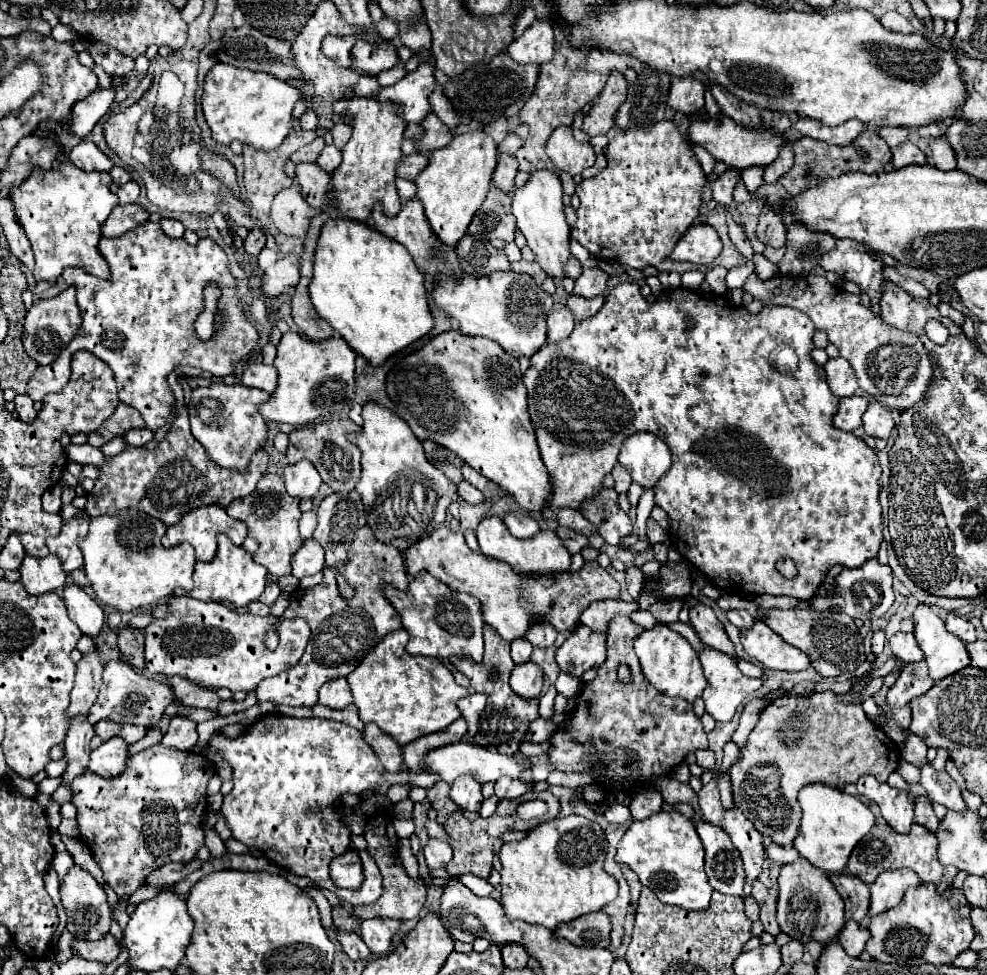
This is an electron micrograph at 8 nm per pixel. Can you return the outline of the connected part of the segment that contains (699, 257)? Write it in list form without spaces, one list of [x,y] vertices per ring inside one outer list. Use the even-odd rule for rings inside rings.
[[[697,224],[685,232],[669,258],[709,266],[721,254],[721,248],[723,246],[717,232],[707,224]]]

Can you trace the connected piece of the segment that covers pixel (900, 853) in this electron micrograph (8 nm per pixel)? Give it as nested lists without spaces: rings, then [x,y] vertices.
[[[872,802],[870,809],[877,818],[877,826],[875,826],[875,830],[871,830],[871,834],[867,834],[867,838],[863,838],[863,842],[859,842],[859,846],[855,846],[855,850],[849,858],[849,866],[847,866],[847,870],[851,874],[855,874],[863,882],[871,884],[871,882],[875,882],[879,872],[899,870],[899,868],[907,866],[923,882],[933,882],[937,886],[938,892],[944,892],[952,885],[957,870],[951,868],[951,866],[943,866],[937,860],[937,838],[935,838],[933,832],[929,832],[925,826],[913,824],[909,834],[899,834],[881,818],[880,809],[876,803]]]

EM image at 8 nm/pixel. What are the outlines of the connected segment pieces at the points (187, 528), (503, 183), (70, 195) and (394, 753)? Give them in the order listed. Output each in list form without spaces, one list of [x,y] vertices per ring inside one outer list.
[[[203,506],[203,508],[195,508],[195,510],[187,512],[177,524],[169,526],[167,534],[163,536],[161,542],[165,548],[177,546],[179,542],[189,542],[195,548],[199,562],[211,562],[215,558],[215,550],[217,550],[217,534],[227,534],[233,540],[233,544],[241,546],[243,540],[247,538],[247,524],[229,518],[221,506]]]
[[[501,154],[499,162],[495,166],[493,172],[493,182],[499,190],[503,190],[505,194],[509,194],[513,190],[513,180],[517,174],[517,158],[509,156],[509,154]]]
[[[59,162],[51,170],[35,168],[19,188],[11,190],[15,218],[19,218],[19,226],[23,226],[35,254],[33,276],[37,282],[55,282],[67,266],[83,268],[97,278],[111,278],[109,266],[97,250],[101,226],[117,206],[117,194],[109,190],[111,184],[107,172],[83,172],[73,164]]]
[[[365,724],[363,740],[375,750],[375,754],[379,756],[379,760],[383,762],[383,768],[387,772],[399,772],[399,766],[403,760],[401,746],[395,740],[391,740],[389,734],[381,732],[379,726],[375,726],[375,724]]]

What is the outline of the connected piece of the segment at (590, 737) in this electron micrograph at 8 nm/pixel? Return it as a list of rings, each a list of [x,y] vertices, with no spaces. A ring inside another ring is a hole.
[[[615,616],[607,632],[607,662],[597,670],[595,680],[583,684],[581,694],[575,698],[575,708],[549,738],[549,762],[553,770],[579,774],[593,770],[597,784],[603,786],[607,794],[613,794],[611,780],[615,778],[615,792],[619,784],[619,792],[635,796],[639,790],[651,788],[657,778],[671,776],[689,752],[707,748],[707,734],[693,706],[683,698],[659,694],[643,678],[633,652],[633,640],[641,632],[643,626],[635,624],[629,616]],[[619,664],[629,666],[629,684],[619,680]],[[601,738],[607,738],[609,744],[601,744]],[[629,752],[633,752],[635,758],[631,758]],[[587,754],[593,756],[591,762],[585,760]]]

